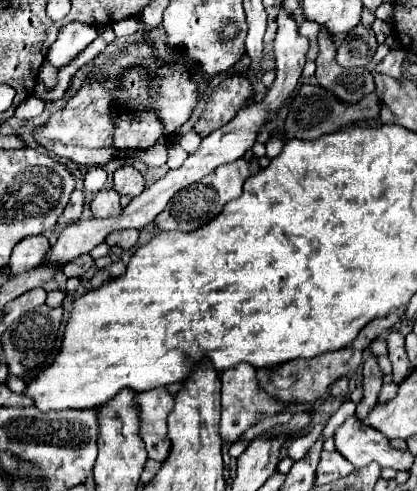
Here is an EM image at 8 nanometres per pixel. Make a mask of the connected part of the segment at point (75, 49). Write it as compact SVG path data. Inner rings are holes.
M70 22L70 24L62 26L58 40L50 46L46 58L56 68L62 68L72 58L76 58L96 36L98 36L98 32L94 26L82 24L82 22Z

